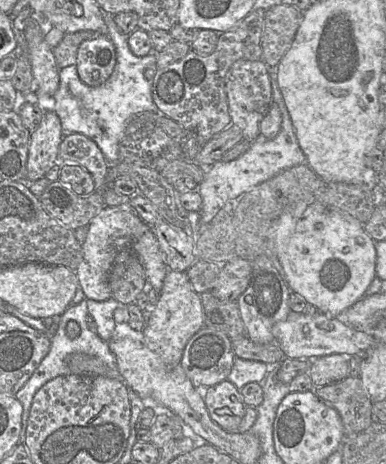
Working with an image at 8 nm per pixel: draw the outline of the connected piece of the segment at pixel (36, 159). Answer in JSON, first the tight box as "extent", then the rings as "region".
{"extent":[27,110,64,182],"region":[[[45,110],[41,124],[30,135],[27,160],[29,182],[45,177],[45,174],[56,164],[64,135],[59,116],[53,110]]]}

